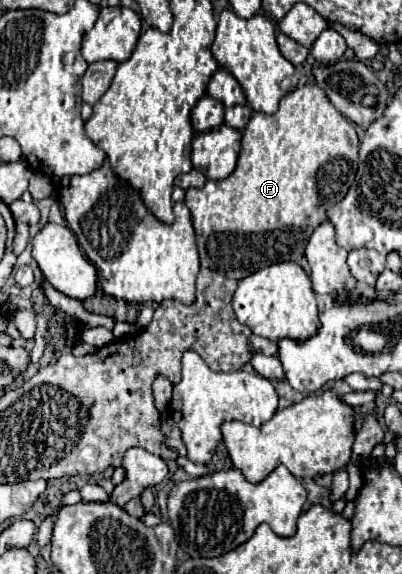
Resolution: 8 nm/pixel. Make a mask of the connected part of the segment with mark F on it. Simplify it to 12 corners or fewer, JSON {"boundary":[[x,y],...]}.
{"boundary":[[317,83],[255,113],[191,187],[201,267],[303,257],[359,165]]}

